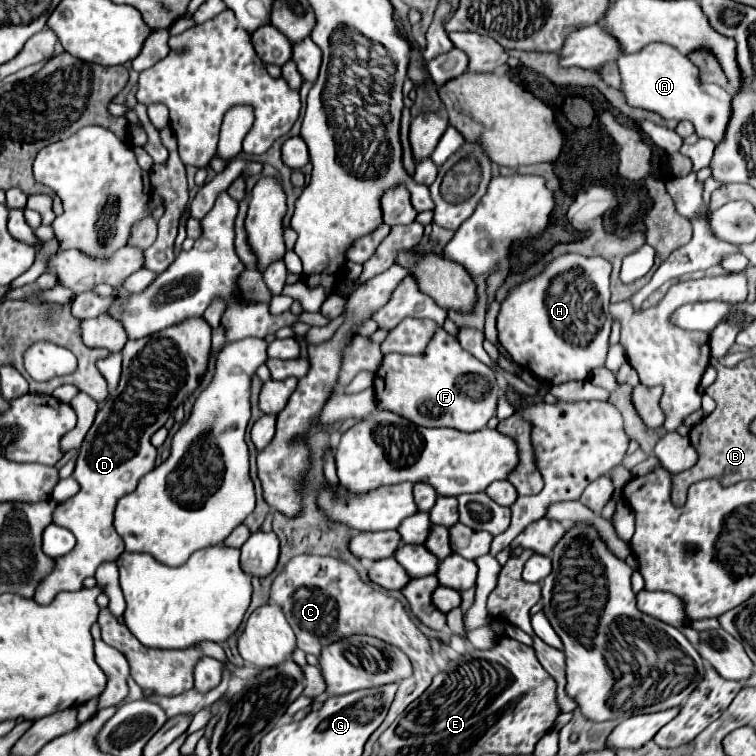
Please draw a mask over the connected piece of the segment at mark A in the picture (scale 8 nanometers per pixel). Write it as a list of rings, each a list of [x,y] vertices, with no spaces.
[[[647,44],[647,48],[641,48],[635,54],[621,54],[617,64],[621,72],[619,90],[627,104],[655,112],[667,120],[689,120],[695,126],[697,136],[709,138],[715,144],[723,140],[727,118],[731,116],[731,92],[715,84],[701,84],[697,66],[679,50],[669,44]]]

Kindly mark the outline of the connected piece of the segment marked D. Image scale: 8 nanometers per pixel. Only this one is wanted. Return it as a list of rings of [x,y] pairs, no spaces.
[[[191,318],[165,328],[149,340],[129,340],[125,344],[121,350],[123,372],[115,398],[105,400],[97,412],[75,462],[73,478],[79,482],[79,492],[57,504],[53,512],[53,524],[71,530],[77,544],[69,554],[55,558],[51,576],[45,576],[43,584],[35,590],[33,600],[37,604],[49,604],[63,590],[81,590],[83,580],[93,576],[103,562],[113,562],[121,556],[125,546],[113,528],[115,504],[121,496],[133,492],[137,482],[155,468],[157,450],[151,446],[151,436],[167,422],[183,398],[199,386],[199,376],[207,370],[209,348],[211,326],[203,318]]]

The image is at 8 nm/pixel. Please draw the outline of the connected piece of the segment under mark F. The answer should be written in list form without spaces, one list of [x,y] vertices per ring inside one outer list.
[[[443,328],[435,330],[429,346],[419,356],[387,354],[375,374],[375,398],[379,408],[397,412],[417,426],[455,428],[461,432],[475,432],[487,426],[495,416],[499,386],[495,372],[479,362],[473,354],[461,348],[457,338]]]

